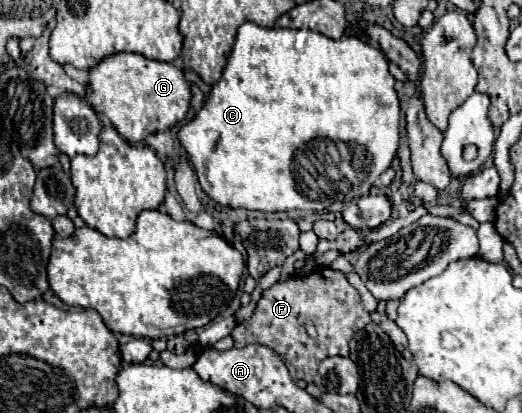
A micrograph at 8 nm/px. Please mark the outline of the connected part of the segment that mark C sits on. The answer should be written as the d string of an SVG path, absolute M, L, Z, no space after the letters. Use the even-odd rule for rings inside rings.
M245 22L237 32L237 38L235 38L231 56L227 58L227 66L223 70L221 80L213 86L201 112L179 130L179 140L191 158L191 164L197 172L201 188L217 204L231 206L231 208L259 210L259 212L283 212L283 210L323 212L333 202L347 200L347 194L353 182L357 188L357 198L363 194L369 194L379 174L391 166L399 148L399 110L401 108L399 108L399 98L395 92L395 78L389 74L389 62L379 48L373 48L355 36L343 36L339 40L331 40L313 30L261 28L253 22Z

